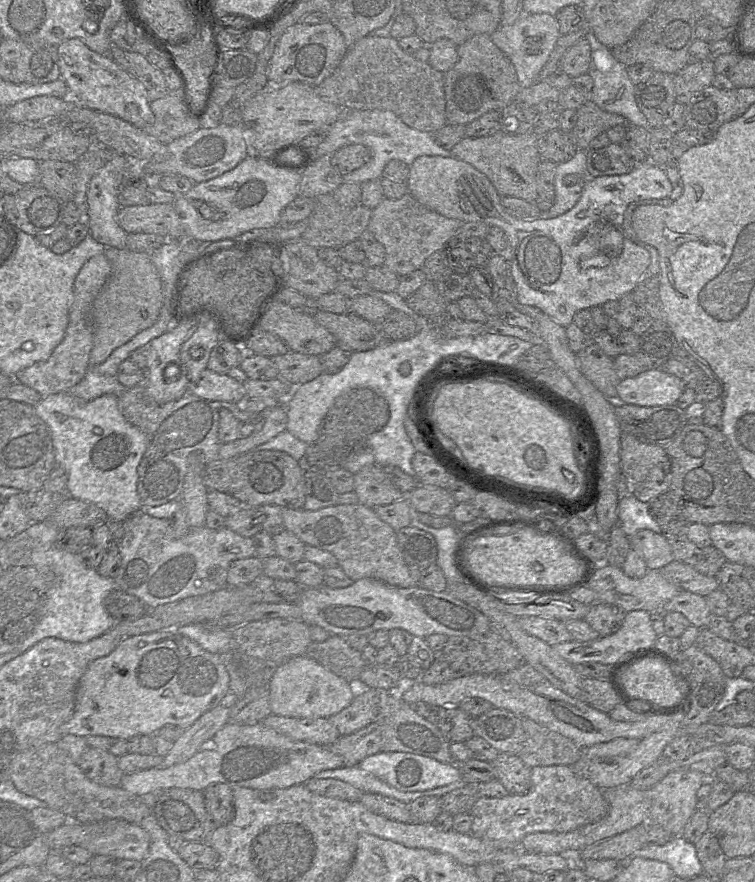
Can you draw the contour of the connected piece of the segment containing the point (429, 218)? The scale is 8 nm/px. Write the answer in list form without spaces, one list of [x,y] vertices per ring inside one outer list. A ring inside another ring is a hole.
[[[407,193],[400,199],[383,199],[373,209],[367,230],[385,248],[383,266],[401,277],[421,269],[431,254],[443,250],[451,238],[459,235],[462,224],[424,207]]]

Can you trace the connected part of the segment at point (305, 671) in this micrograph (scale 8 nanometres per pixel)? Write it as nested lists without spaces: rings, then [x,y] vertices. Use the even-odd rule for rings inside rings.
[[[305,654],[292,657],[278,665],[269,682],[271,714],[292,718],[329,718],[351,704],[359,690],[355,685]]]

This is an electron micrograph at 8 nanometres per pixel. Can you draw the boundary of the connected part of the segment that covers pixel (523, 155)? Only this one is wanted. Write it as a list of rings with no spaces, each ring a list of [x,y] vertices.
[[[498,131],[484,137],[464,137],[450,153],[450,157],[467,162],[483,173],[500,197],[515,197],[530,203],[535,202],[536,174],[542,160],[537,149],[537,136],[533,133],[505,134]]]

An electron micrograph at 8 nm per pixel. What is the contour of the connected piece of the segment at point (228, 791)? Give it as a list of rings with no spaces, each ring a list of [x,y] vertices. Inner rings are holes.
[[[216,783],[203,790],[204,801],[210,815],[219,825],[231,822],[235,817],[233,789],[227,784]]]

